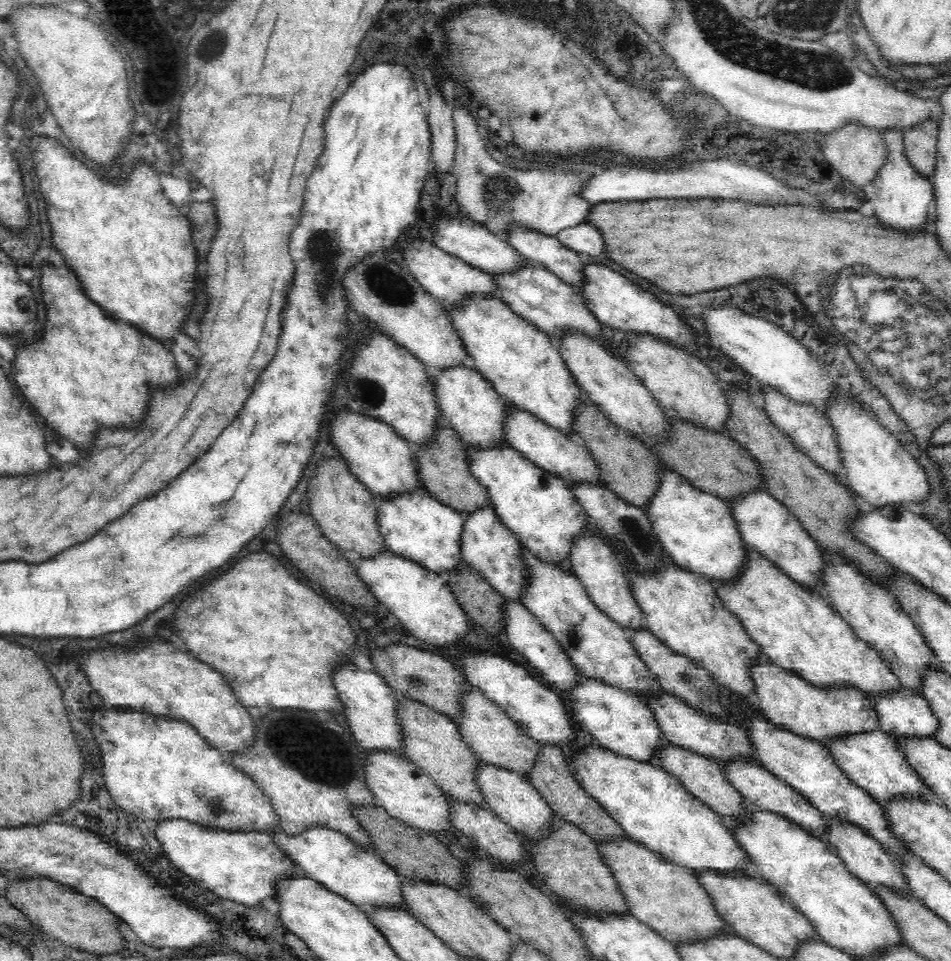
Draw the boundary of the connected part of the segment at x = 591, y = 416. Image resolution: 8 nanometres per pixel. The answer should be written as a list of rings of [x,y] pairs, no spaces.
[[[589,400],[575,408],[571,428],[587,442],[590,455],[599,466],[604,486],[628,504],[644,508],[659,487],[659,469],[665,468],[663,462],[658,460],[658,456],[650,452],[649,447],[638,437],[633,437],[628,431],[608,420]]]

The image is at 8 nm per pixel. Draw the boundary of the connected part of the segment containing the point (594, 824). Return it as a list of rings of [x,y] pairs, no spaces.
[[[555,745],[540,746],[539,757],[532,765],[527,780],[543,796],[554,815],[567,823],[577,825],[596,844],[600,841],[615,841],[626,836],[623,828],[611,818],[602,805],[596,799],[592,799],[582,787],[579,787],[574,772],[570,770],[570,765],[560,747]]]

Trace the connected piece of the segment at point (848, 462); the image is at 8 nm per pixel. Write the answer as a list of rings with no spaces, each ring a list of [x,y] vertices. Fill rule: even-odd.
[[[840,395],[825,415],[835,428],[839,456],[848,472],[848,482],[860,502],[882,508],[885,505],[922,504],[927,499],[930,485],[925,470],[902,448],[891,428],[878,423],[874,414],[866,412],[860,402]]]

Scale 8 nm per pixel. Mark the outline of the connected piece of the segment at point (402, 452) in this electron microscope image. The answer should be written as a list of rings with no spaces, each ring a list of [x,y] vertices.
[[[340,410],[330,420],[332,444],[348,462],[349,471],[379,500],[406,493],[407,490],[424,488],[414,466],[414,452],[410,443],[390,428],[385,422],[376,422],[366,414],[352,414]]]

